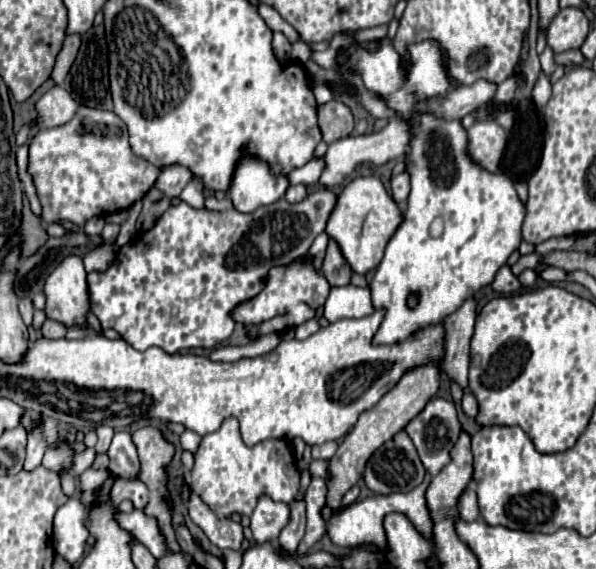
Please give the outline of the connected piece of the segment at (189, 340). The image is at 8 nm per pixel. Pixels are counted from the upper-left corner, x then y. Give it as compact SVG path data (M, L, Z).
M316 189L296 205L280 199L254 213L240 213L236 209L218 213L194 209L182 201L180 205L170 207L156 221L154 229L136 235L124 245L116 261L104 273L88 273L90 309L100 319L102 329L116 329L124 341L138 351L160 347L166 353L178 353L180 349L216 347L234 331L236 323L230 317L230 309L262 289L262 277L266 277L268 269L274 265L286 265L308 253L314 237L326 229L336 199L334 191Z

